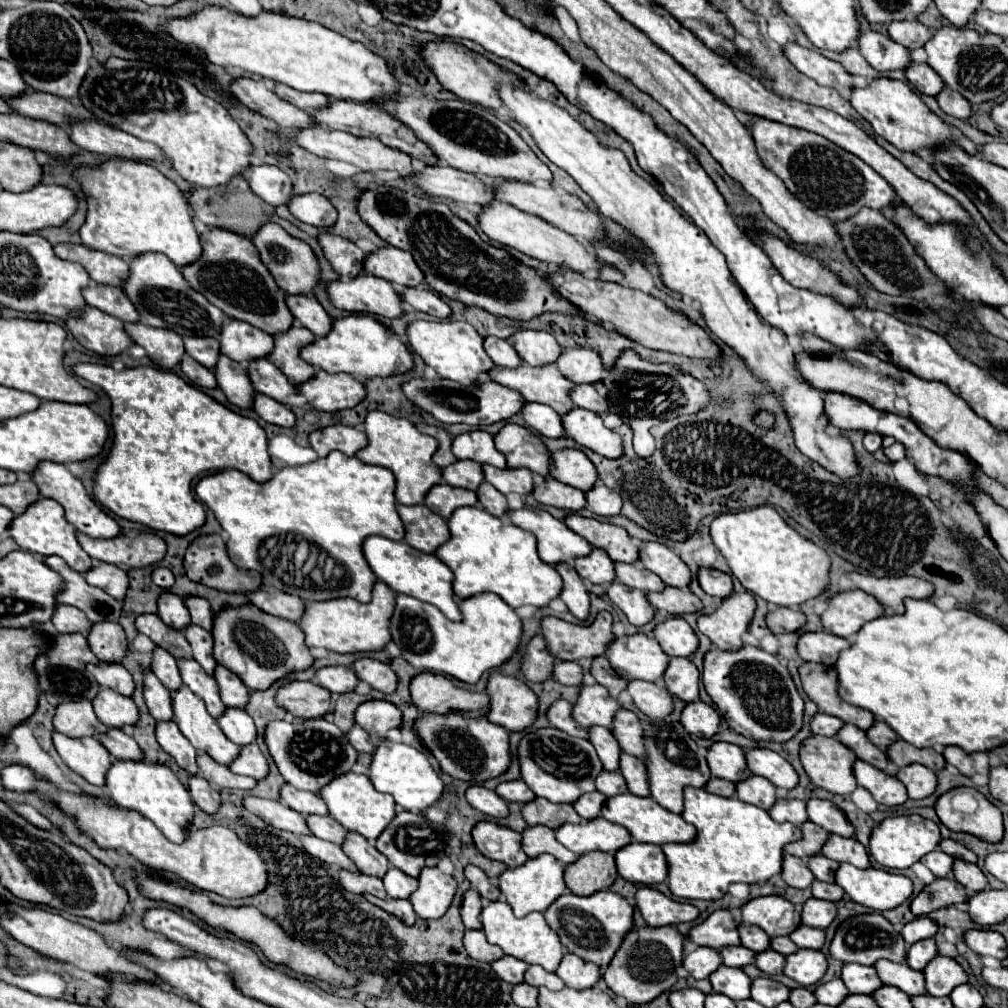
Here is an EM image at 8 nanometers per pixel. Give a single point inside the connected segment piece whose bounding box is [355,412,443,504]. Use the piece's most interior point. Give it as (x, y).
(394, 443)

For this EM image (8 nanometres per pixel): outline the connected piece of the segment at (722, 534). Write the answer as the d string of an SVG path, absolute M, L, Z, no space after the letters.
M771 506L719 514L711 522L709 534L715 548L727 560L733 576L745 586L747 592L767 602L797 608L809 598L819 596L827 586L829 556L787 526Z

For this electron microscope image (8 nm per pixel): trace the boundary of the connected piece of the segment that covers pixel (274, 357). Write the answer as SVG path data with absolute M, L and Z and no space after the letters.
M293 324L287 332L273 334L273 354L269 354L267 360L271 360L281 372L289 378L289 382L305 382L315 374L315 368L299 358L299 348L313 342L313 332Z

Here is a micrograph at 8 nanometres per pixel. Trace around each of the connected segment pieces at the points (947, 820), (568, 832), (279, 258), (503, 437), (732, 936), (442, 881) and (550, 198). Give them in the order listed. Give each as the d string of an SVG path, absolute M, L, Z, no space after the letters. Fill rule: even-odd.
M953 788L949 792L945 792L943 796L937 798L935 802L935 812L939 816L939 820L955 832L969 832L981 840L987 842L999 842L1003 838L1003 816L999 812L997 806L993 806L981 792L977 792L975 788ZM959 792L969 792L977 802L979 808L973 814L965 814L965 812L957 812L953 810L951 798Z
M601 816L597 820L583 820L579 824L563 824L555 830L555 838L579 856L593 850L613 854L631 842L631 836L623 826L611 824Z
M267 222L265 226L261 226L261 230L257 230L257 234L253 234L253 238L249 238L249 240L259 250L261 262L271 270L277 286L283 292L287 292L287 294L311 294L313 292L313 286L319 280L319 264L317 264L313 250L309 248L309 244L293 238L275 222Z
M507 422L495 434L495 446L507 458L509 468L529 468L539 476L549 474L551 452L529 428Z
M715 910L709 914L701 924L691 928L689 940L693 940L697 946L709 946L715 950L741 944L737 924L729 910Z
M427 866L425 870L421 870L417 880L419 886L409 896L415 914L425 920L441 918L455 896L457 882L453 880L453 876L443 874L439 868L427 868Z
M489 178L489 184L493 186L495 198L507 204L517 206L523 212L529 212L533 216L543 218L545 222L557 226L559 230L565 230L567 234L573 234L581 240L599 240L603 238L603 226L599 222L599 216L593 214L579 196L569 194L560 187L555 187L549 182L509 182L503 178Z

